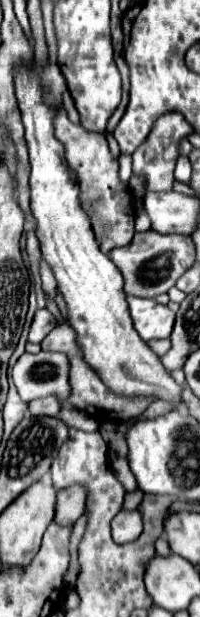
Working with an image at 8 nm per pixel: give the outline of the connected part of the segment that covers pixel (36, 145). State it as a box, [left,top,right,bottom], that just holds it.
[16,70,180,402]

